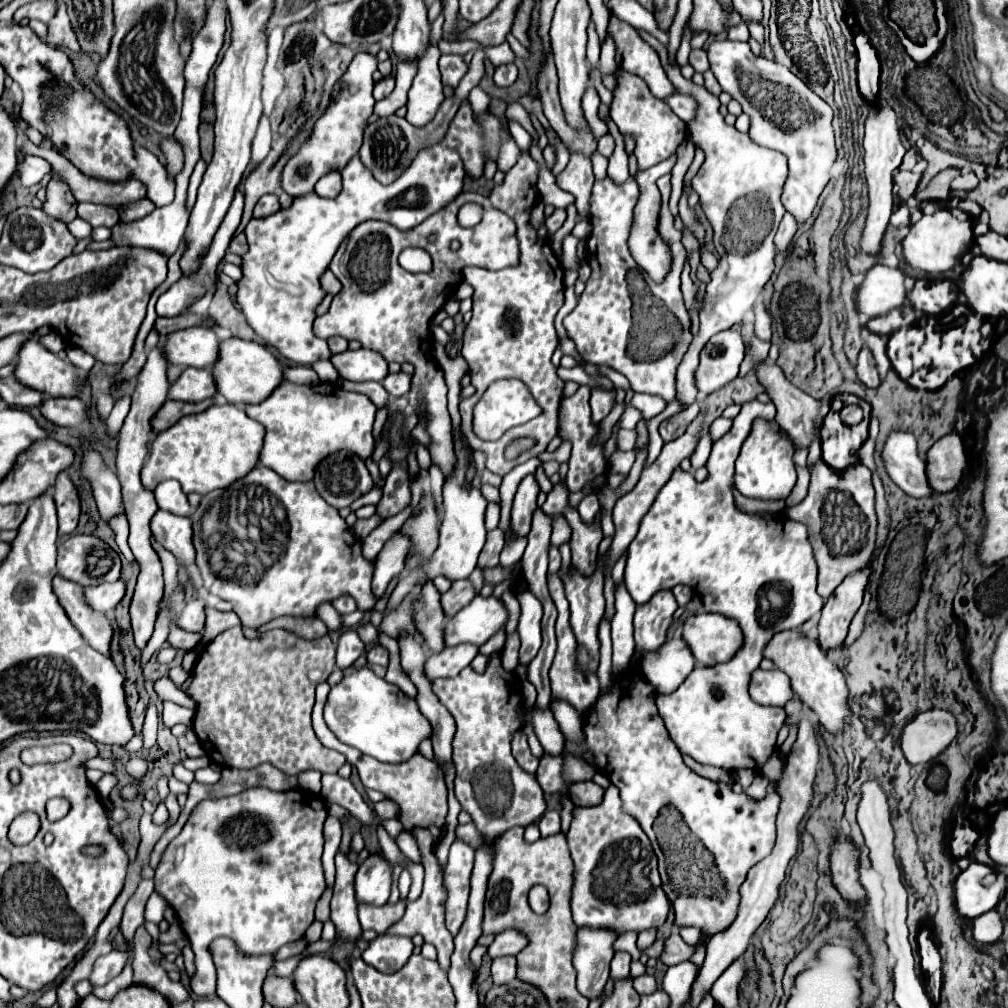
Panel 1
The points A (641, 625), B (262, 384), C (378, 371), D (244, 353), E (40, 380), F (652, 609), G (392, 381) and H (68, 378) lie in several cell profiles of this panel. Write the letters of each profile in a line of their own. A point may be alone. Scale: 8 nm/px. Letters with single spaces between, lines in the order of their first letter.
A F
B D
C
E H
G

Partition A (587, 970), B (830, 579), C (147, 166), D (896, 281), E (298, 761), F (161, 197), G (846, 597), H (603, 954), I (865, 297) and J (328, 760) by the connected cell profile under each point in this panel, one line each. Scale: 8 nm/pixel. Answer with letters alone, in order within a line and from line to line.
A H
B
C F
D I
E J
G

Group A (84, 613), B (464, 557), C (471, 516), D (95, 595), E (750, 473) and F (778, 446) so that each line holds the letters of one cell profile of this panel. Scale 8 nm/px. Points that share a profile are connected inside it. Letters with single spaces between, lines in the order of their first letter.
A
B C
D
E F

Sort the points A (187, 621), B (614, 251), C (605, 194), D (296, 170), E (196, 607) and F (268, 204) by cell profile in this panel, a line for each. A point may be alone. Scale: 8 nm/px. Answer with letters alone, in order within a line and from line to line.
A E
B C
D
F

